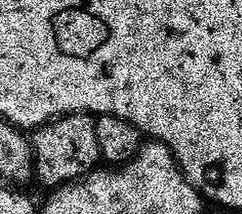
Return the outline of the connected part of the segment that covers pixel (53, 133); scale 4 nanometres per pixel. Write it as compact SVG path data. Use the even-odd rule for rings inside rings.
M78 114L63 116L44 128L36 129L31 136L36 183L41 183L48 190L56 190L66 184L76 184L94 171L102 163L99 137L95 135L96 125L94 117Z

